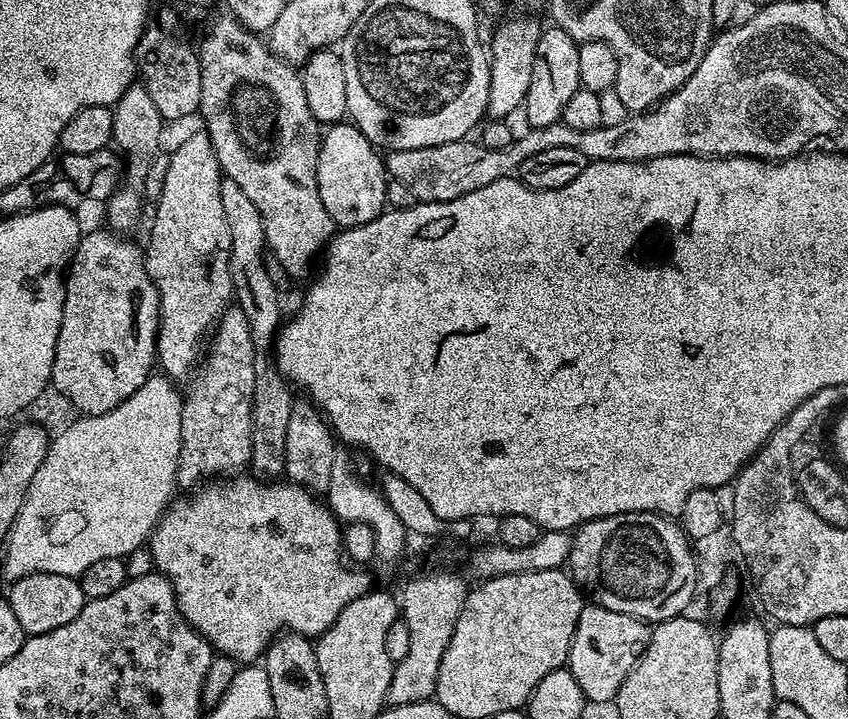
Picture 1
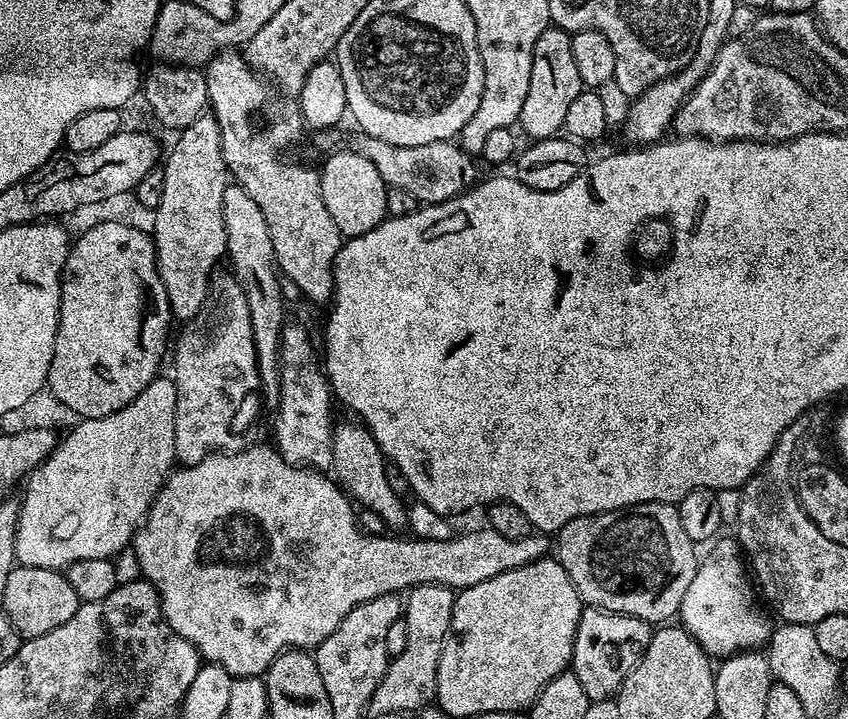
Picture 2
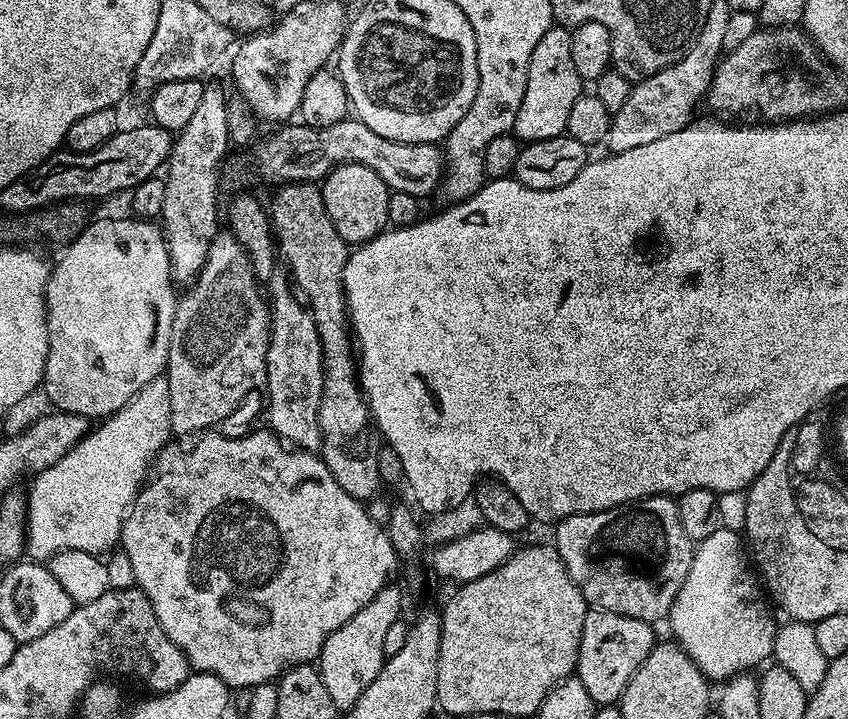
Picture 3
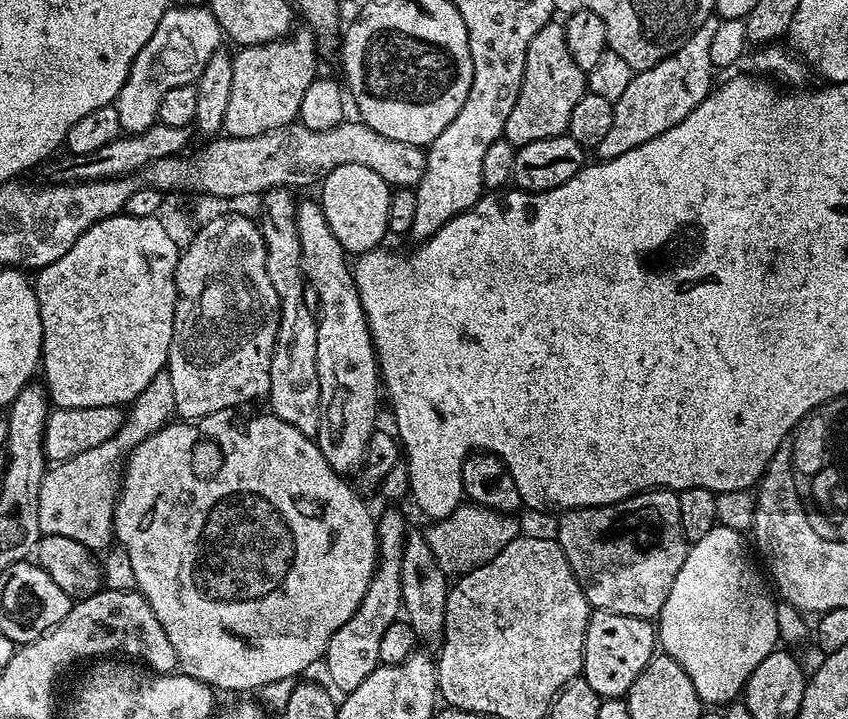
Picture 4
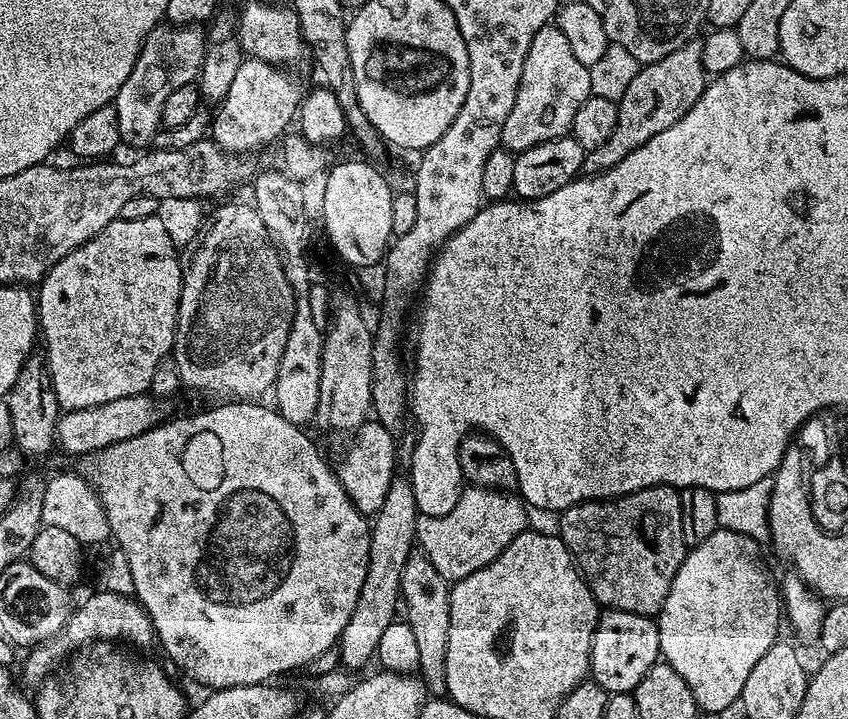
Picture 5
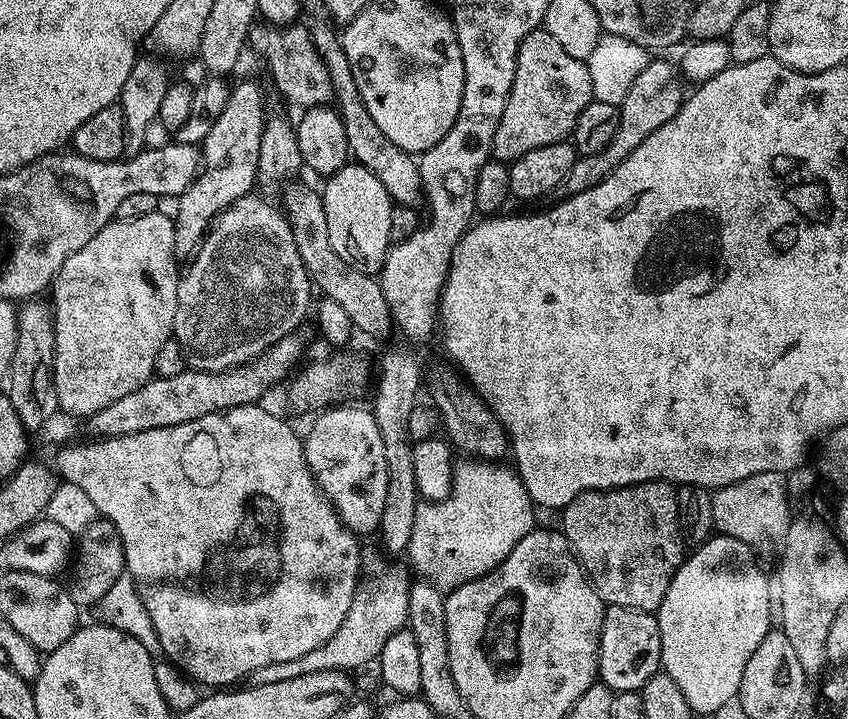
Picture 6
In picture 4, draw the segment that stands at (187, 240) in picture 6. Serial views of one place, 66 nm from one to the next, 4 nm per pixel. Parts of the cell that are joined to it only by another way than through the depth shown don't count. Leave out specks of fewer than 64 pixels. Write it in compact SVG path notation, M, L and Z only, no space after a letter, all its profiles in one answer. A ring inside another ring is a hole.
M304 26L284 39L241 47L232 56L234 82L230 85L230 106L226 106L223 131L230 136L250 138L293 123L299 117L306 86L318 79L316 56L316 37Z

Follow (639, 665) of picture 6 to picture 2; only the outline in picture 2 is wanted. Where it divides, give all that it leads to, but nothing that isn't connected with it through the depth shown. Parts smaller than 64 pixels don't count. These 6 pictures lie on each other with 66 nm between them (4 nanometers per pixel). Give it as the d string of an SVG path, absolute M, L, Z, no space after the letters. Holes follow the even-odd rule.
M585 607L576 621L576 637L570 657L570 671L582 682L589 701L611 701L619 692L630 670L640 661L654 628L647 620L606 612L602 608Z

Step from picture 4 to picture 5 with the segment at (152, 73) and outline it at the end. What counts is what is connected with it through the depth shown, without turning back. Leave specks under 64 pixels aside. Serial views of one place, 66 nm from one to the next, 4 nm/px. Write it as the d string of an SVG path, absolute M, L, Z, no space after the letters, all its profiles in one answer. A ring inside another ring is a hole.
M171 22L161 23L144 39L134 70L130 70L130 78L122 82L122 90L118 90L114 101L121 145L129 144L132 148L140 148L136 150L144 150L155 141L162 128L162 105L166 98L170 98L178 86L193 83L200 75L205 39L205 33L199 27L177 26Z

